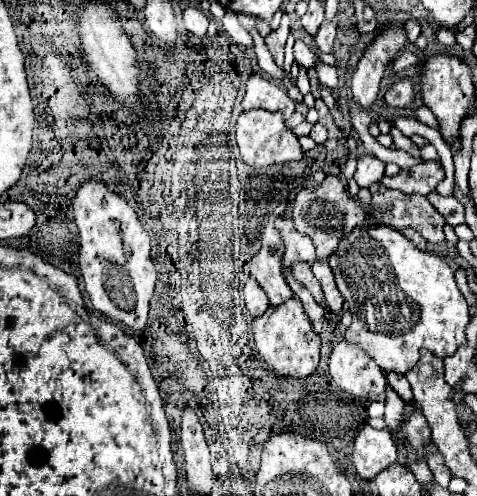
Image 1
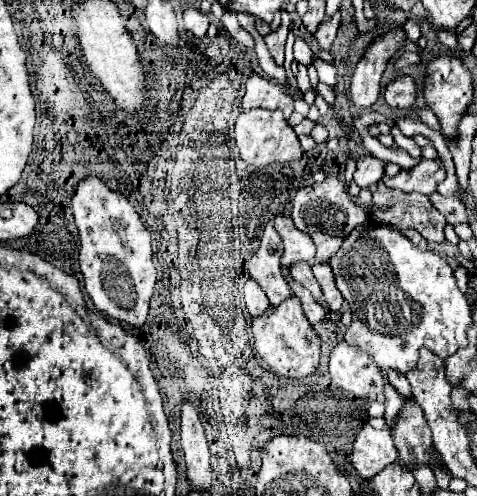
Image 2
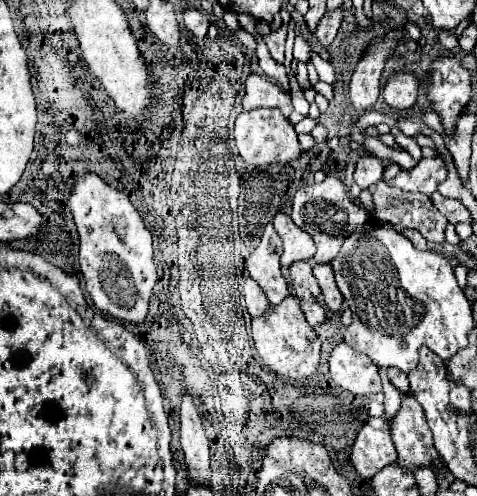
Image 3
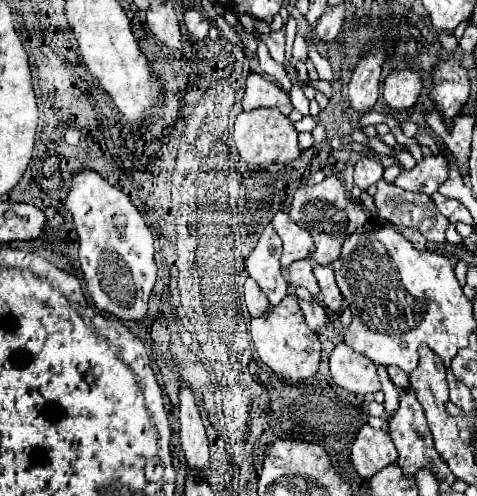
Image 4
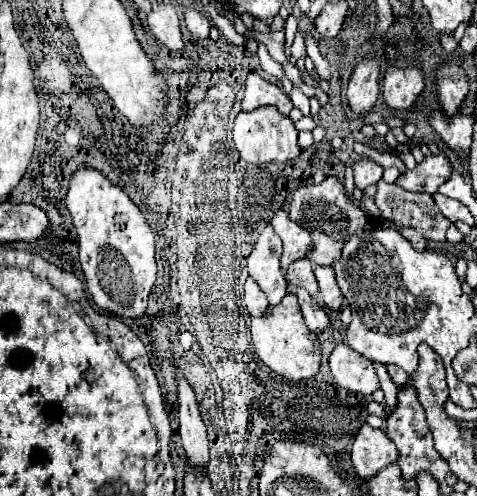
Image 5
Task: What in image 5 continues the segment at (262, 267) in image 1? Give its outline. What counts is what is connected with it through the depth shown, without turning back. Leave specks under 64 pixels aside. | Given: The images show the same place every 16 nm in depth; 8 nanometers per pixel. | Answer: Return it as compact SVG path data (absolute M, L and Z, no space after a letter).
M272 228L262 230L252 254L248 256L248 274L268 296L270 304L278 304L286 294L286 280L280 268L282 240Z

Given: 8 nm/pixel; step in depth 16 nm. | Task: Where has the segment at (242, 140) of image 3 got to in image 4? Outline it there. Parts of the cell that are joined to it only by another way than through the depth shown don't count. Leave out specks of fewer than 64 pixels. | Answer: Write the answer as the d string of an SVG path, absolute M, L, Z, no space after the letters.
M256 108L250 112L240 112L234 124L234 142L240 156L250 164L270 164L270 162L290 162L300 156L298 132L288 116L276 108Z

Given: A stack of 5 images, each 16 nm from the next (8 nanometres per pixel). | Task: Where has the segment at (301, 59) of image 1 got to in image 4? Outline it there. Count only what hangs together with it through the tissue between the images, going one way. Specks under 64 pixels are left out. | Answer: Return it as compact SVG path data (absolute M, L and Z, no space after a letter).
M298 32L296 34L296 40L294 40L294 46L292 46L292 56L298 60L306 60L308 58L308 50L306 50L306 42L304 42L304 36Z

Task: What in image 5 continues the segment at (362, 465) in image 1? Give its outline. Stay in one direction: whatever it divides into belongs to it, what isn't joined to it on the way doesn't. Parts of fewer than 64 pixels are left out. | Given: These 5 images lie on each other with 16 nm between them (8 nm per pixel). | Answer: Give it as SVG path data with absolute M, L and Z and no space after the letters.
M364 424L352 444L352 466L360 478L370 478L398 460L398 450L378 428Z

